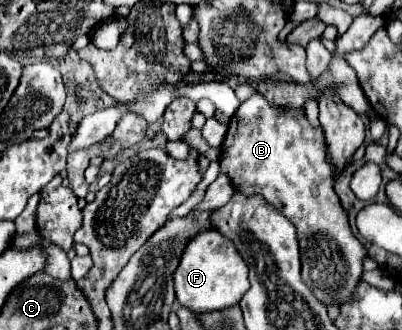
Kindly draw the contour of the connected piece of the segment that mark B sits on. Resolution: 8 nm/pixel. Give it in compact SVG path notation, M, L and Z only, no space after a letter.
M254 93L238 107L238 111L230 119L228 133L222 143L220 165L222 173L232 179L238 191L242 191L244 195L260 193L270 205L278 207L280 213L296 227L302 257L302 281L310 287L314 297L326 307L350 301L364 271L362 263L366 257L366 247L354 237L348 225L348 213L340 205L340 199L334 191L334 175L330 165L326 163L326 143L322 131L314 129L304 113L276 111L260 93Z

